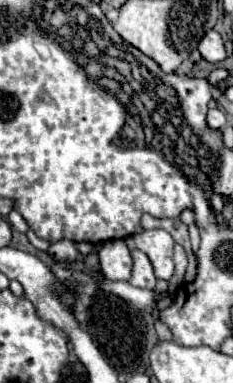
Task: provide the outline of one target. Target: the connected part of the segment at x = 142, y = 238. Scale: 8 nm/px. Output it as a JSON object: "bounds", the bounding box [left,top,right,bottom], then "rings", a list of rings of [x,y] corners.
{"bounds":[125,229,175,279],"rings":[[[151,229],[151,231],[141,231],[137,235],[131,235],[125,239],[127,247],[143,251],[155,269],[157,279],[171,279],[173,275],[173,247],[175,241],[173,237],[163,231],[163,229]]]}

